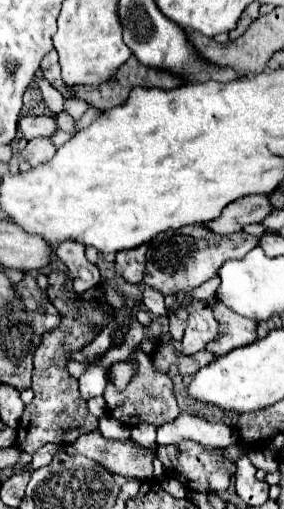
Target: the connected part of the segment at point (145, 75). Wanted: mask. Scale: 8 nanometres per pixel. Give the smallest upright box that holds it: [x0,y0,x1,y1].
[43,56,181,110]

